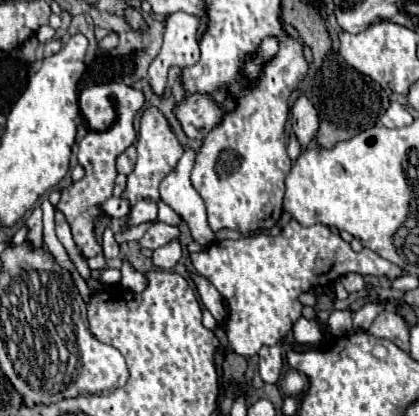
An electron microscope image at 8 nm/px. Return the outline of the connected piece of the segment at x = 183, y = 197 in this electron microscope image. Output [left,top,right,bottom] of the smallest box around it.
[160,148,216,246]

